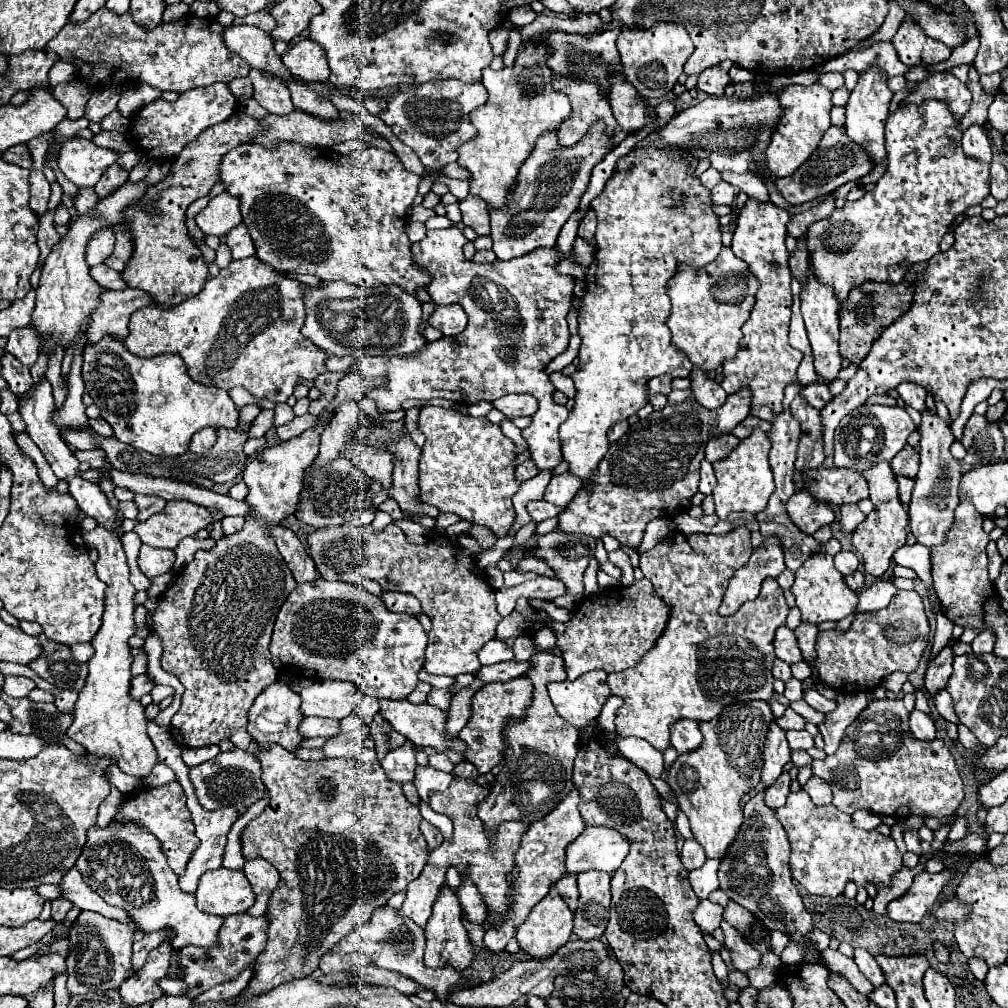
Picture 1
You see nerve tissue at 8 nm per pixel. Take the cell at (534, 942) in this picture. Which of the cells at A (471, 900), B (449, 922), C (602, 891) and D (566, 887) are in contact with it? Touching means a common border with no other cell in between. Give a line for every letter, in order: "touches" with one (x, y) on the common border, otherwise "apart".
A: apart
B: apart
C: touches (572, 921)
D: touches (563, 898)

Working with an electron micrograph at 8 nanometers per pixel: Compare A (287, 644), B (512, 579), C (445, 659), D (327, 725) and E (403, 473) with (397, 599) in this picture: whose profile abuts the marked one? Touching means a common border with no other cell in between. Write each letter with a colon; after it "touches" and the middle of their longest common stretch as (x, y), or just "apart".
A: touches (394, 610)
B: apart
C: touches (407, 592)
D: apart
E: apart

